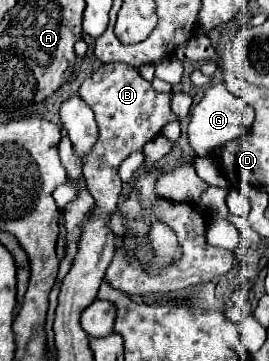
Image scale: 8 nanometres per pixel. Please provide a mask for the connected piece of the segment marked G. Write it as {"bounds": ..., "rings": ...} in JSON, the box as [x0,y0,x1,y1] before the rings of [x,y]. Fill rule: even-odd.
{"bounds":[189,82,253,156],"rings":[[[223,82],[213,84],[211,88],[207,88],[205,96],[201,98],[201,102],[193,108],[191,112],[191,124],[189,124],[189,144],[195,150],[197,156],[211,156],[213,150],[229,140],[239,138],[241,134],[245,134],[249,130],[249,126],[253,124],[253,108],[247,106],[241,98],[233,96]]]}

